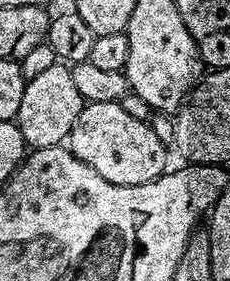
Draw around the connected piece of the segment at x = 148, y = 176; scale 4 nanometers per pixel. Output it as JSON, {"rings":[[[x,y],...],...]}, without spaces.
{"rings":[[[88,102],[83,105],[80,116],[76,116],[74,126],[70,129],[68,148],[84,164],[96,168],[104,180],[112,180],[112,184],[148,184],[166,173],[167,145],[163,144],[149,126],[148,122],[136,120],[135,116],[129,115],[124,110],[121,102]]]}

